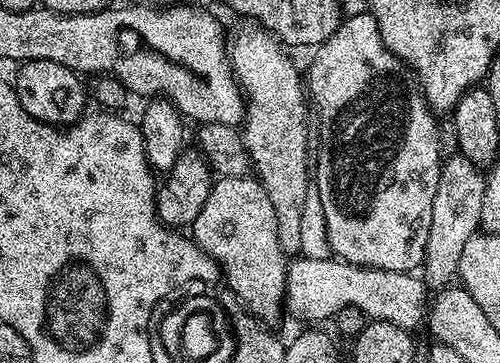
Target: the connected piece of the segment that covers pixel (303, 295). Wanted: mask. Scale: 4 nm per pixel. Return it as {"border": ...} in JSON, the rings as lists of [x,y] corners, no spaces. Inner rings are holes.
{"border":[[[335,257],[294,258],[288,265],[285,309],[297,319],[321,321],[334,318],[343,308],[354,307],[370,320],[391,321],[411,331],[423,319],[425,297],[429,293],[424,280],[416,274],[389,268],[361,267]]]}

